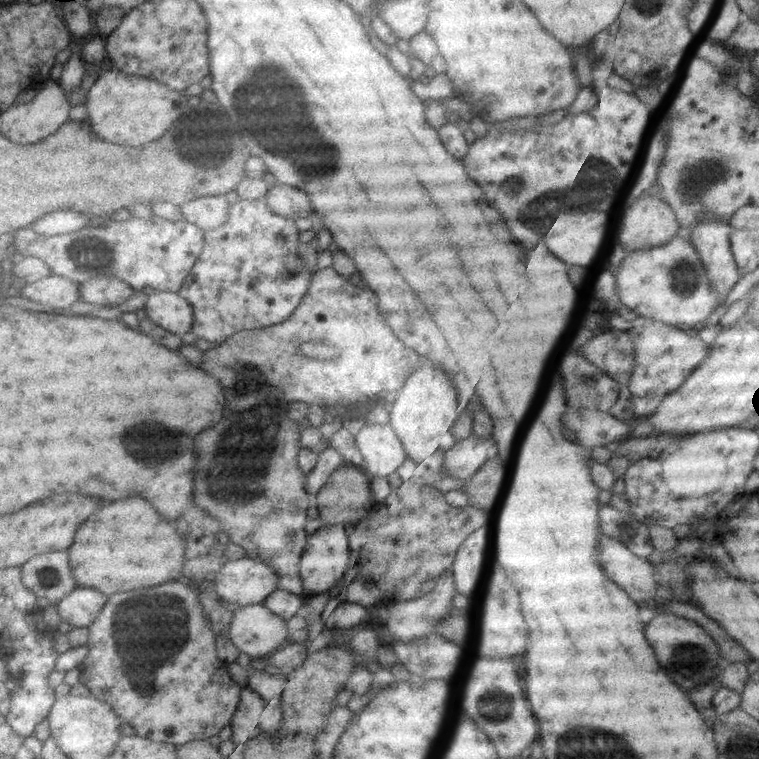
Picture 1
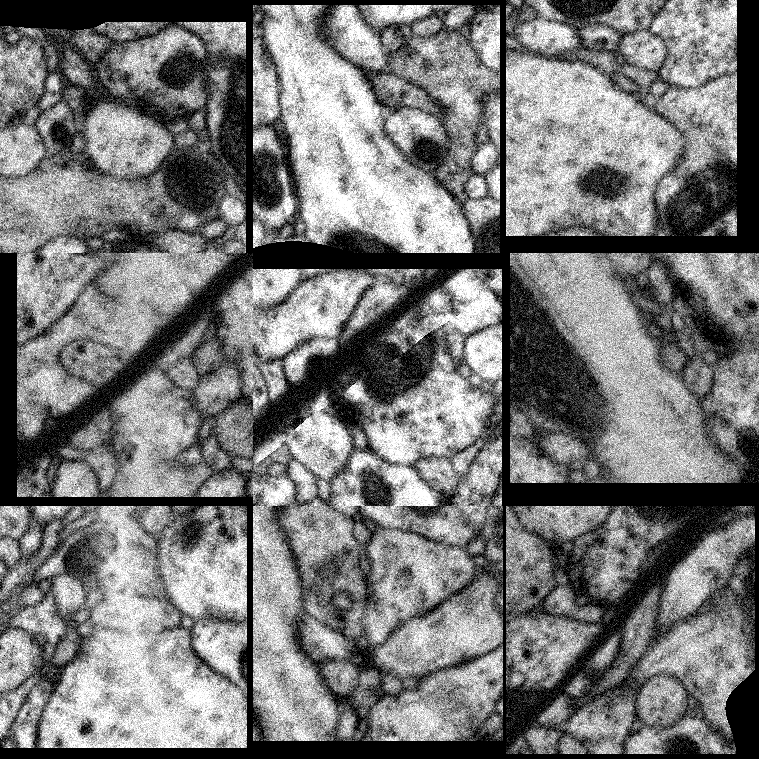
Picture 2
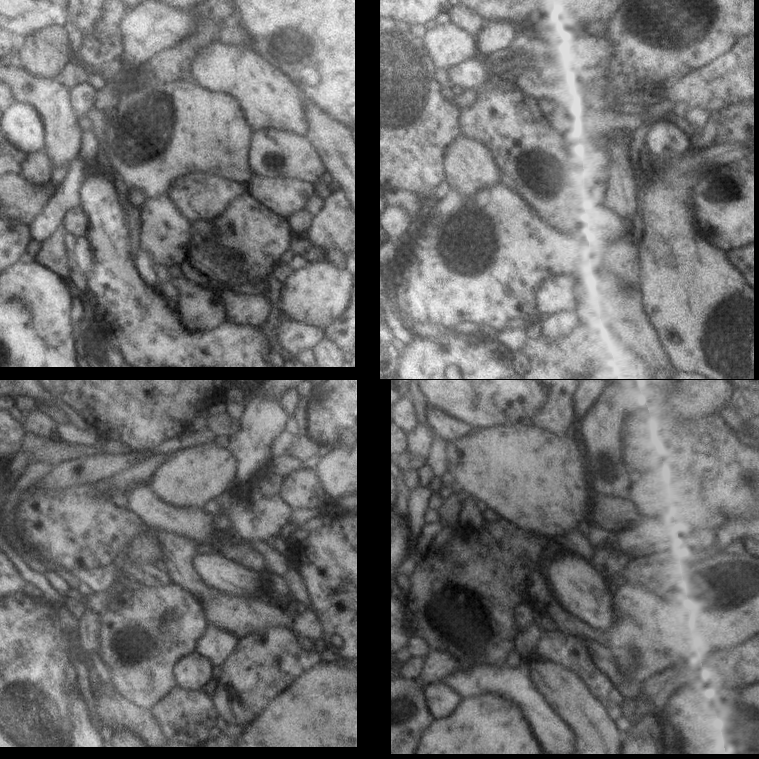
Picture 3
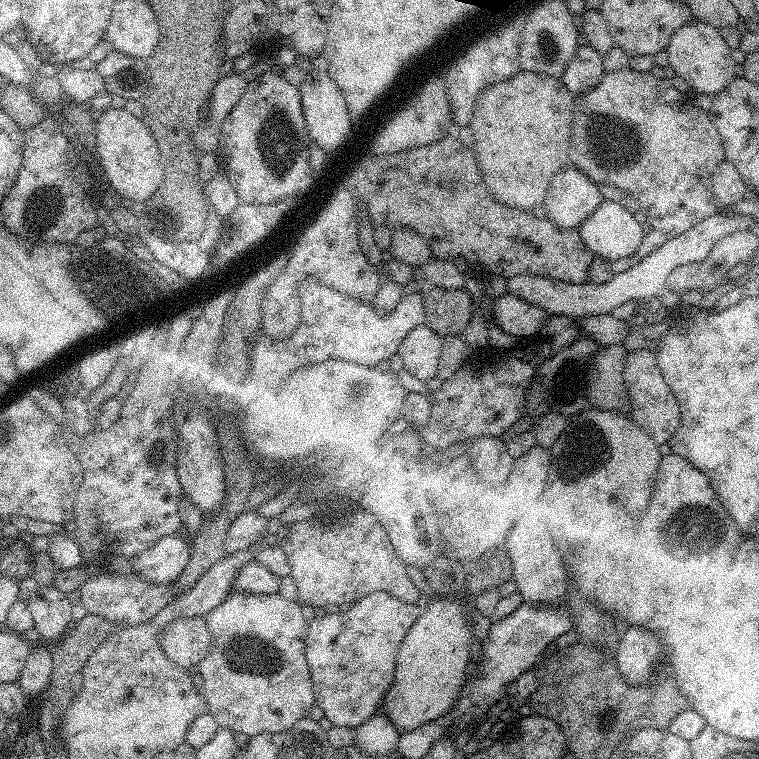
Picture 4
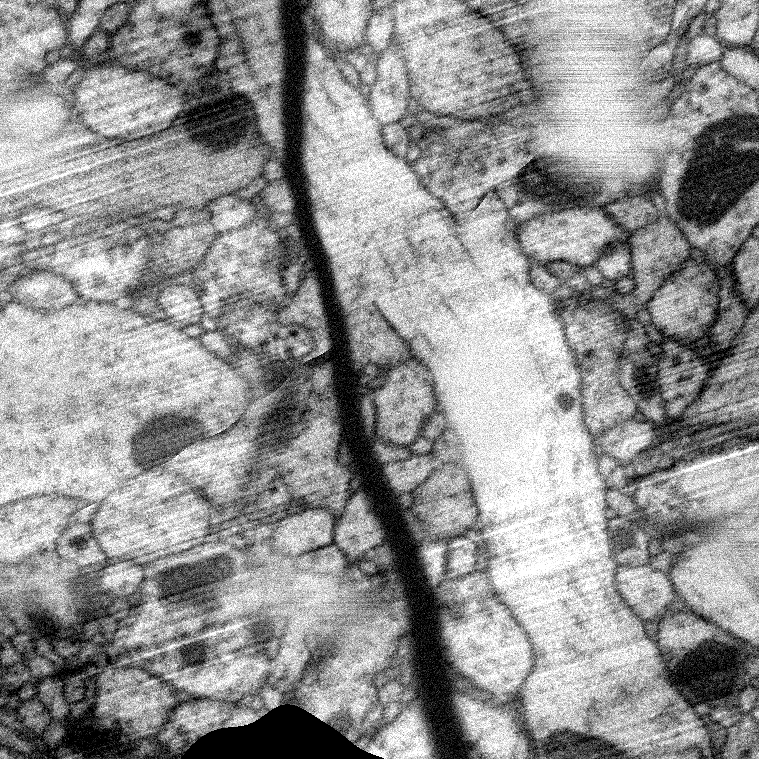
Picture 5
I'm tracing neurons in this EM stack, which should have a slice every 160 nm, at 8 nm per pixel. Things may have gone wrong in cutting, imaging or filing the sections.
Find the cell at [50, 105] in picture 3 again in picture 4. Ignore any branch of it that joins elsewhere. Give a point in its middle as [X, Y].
[639, 284]

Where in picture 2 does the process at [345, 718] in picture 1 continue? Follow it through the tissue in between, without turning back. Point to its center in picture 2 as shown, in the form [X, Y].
[26, 731]

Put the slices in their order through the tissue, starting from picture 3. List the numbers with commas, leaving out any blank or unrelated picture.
3, 4, 2, 1, 5

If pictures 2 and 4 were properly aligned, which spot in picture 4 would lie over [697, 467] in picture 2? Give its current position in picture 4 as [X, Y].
[180, 402]

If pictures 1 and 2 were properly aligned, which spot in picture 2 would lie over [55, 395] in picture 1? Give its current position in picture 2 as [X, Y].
[535, 139]

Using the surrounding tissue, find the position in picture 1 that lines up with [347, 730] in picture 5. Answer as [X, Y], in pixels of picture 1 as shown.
[324, 744]

